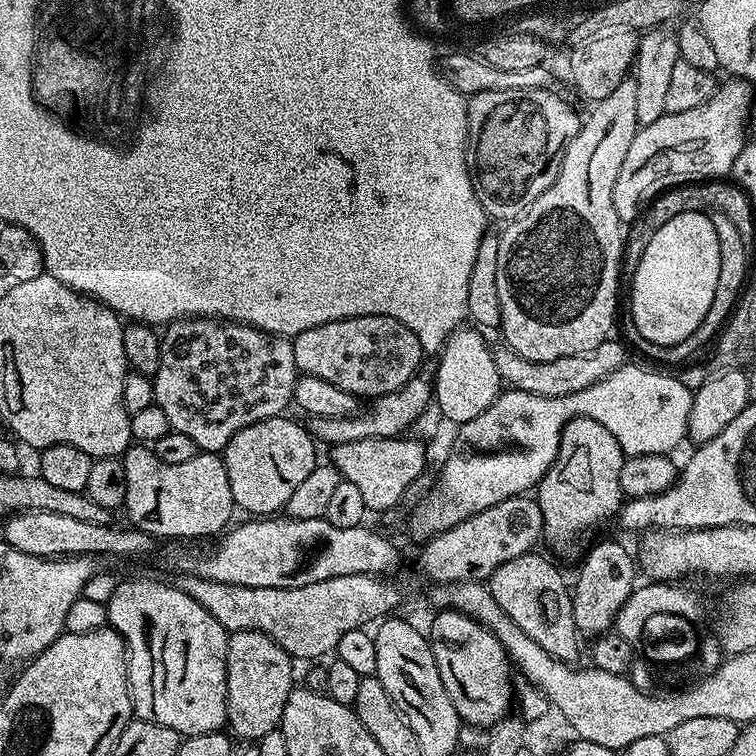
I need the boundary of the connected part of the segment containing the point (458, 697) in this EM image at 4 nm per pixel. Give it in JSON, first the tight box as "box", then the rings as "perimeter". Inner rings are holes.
{"box":[430,610,514,730],"perimeter":[[[440,610],[435,615],[430,643],[434,662],[438,662],[438,674],[442,674],[442,686],[446,686],[446,694],[450,694],[450,702],[454,702],[454,710],[465,725],[488,730],[505,719],[512,708],[514,668],[508,652],[496,635],[474,618],[451,610]]]}

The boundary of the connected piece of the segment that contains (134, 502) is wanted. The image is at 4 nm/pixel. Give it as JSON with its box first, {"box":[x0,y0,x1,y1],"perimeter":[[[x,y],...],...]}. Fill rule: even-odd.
{"box":[122,446,234,540],"perimeter":[[[132,446],[122,457],[126,470],[126,498],[123,511],[128,512],[131,527],[140,528],[157,538],[173,536],[176,540],[188,540],[191,536],[212,536],[223,533],[229,527],[228,519],[234,513],[232,495],[230,494],[230,478],[219,455],[211,452],[200,452],[190,462],[182,462],[182,466],[170,466],[162,462],[155,451],[148,446]]]}

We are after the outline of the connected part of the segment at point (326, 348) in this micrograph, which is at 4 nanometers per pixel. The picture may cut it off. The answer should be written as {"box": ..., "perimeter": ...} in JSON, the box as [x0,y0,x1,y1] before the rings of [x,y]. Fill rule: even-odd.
{"box":[291,316,422,398],"perimeter":[[[355,316],[326,322],[291,337],[294,362],[303,375],[320,378],[357,398],[385,396],[417,375],[422,357],[418,338],[389,316]]]}

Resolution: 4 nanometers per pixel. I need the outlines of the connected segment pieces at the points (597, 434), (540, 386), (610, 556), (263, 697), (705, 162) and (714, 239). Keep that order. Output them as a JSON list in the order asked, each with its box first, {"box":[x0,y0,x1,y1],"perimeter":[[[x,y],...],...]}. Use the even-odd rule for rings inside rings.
[{"box":[534,416,626,544],"perimeter":[[[575,416],[573,420],[570,420],[562,430],[560,449],[550,470],[546,470],[546,474],[534,489],[534,499],[542,510],[543,539],[549,540],[552,544],[568,544],[571,540],[579,538],[583,528],[588,528],[591,524],[606,519],[607,516],[615,517],[626,500],[620,485],[625,459],[622,446],[618,446],[618,438],[614,438],[614,434],[610,434],[606,424],[594,422],[594,418],[585,416]]]},{"box":[492,338,626,398],"perimeter":[[[609,338],[598,342],[594,350],[582,350],[582,354],[570,354],[566,358],[554,358],[554,362],[530,362],[530,358],[522,358],[522,354],[514,354],[506,346],[492,348],[494,366],[498,366],[498,374],[501,381],[509,389],[525,392],[526,394],[538,394],[546,398],[558,398],[571,392],[582,390],[618,370],[626,363],[624,348],[616,341]]]},{"box":[571,540,638,638],"perimeter":[[[604,540],[589,550],[580,564],[580,573],[576,576],[576,584],[571,585],[572,609],[576,630],[584,638],[595,638],[604,635],[616,623],[618,610],[630,598],[637,583],[638,564],[632,556],[616,540]]]},{"box":[226,632,294,742],"perimeter":[[[234,632],[228,637],[226,654],[227,727],[237,741],[259,742],[262,737],[280,727],[286,698],[294,687],[293,657],[261,632]]]},{"box":[614,78,754,222],"perimeter":[[[739,78],[727,82],[729,84],[721,83],[702,106],[682,110],[682,114],[665,112],[662,118],[637,131],[634,142],[630,142],[630,150],[626,150],[622,170],[618,170],[618,182],[614,182],[614,210],[618,210],[622,222],[639,221],[642,206],[667,189],[712,182],[731,173],[734,160],[746,143],[749,116],[754,111],[754,88],[747,80]]]},{"box":[630,211,720,346],"perimeter":[[[707,211],[683,212],[666,222],[657,232],[647,237],[648,249],[639,253],[636,273],[630,279],[632,285],[632,312],[630,318],[638,326],[638,334],[659,346],[674,346],[694,334],[702,326],[702,318],[714,302],[714,290],[718,281],[720,251],[718,234]]]}]

